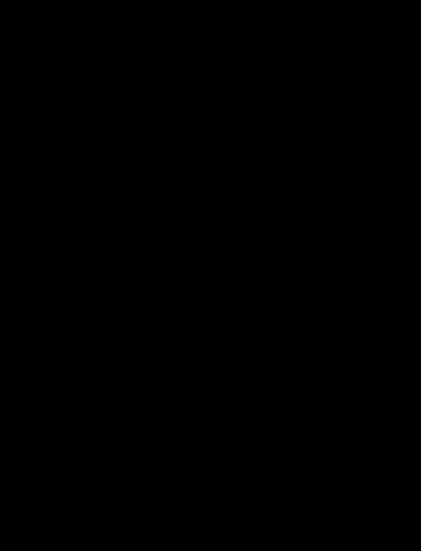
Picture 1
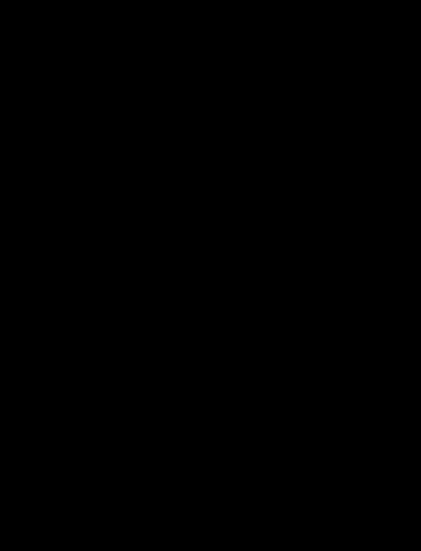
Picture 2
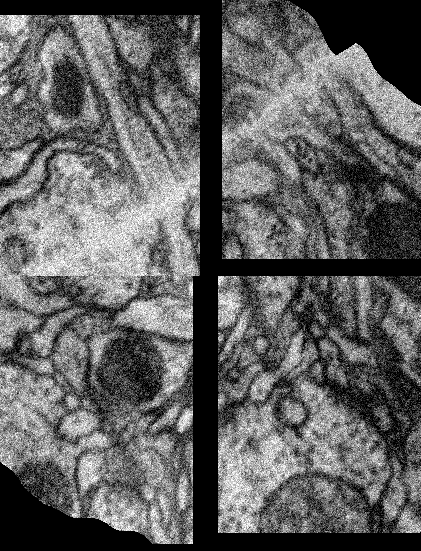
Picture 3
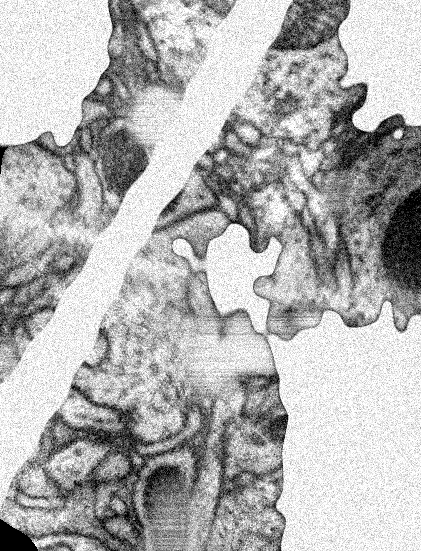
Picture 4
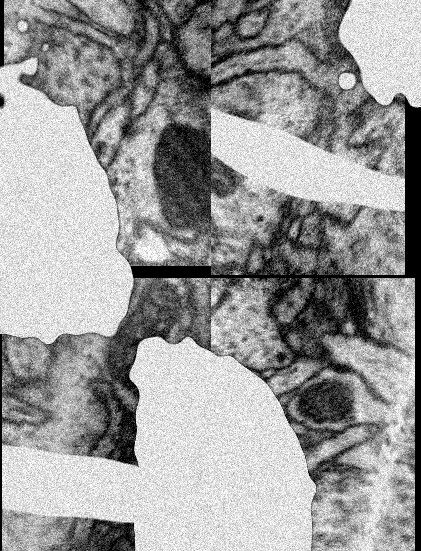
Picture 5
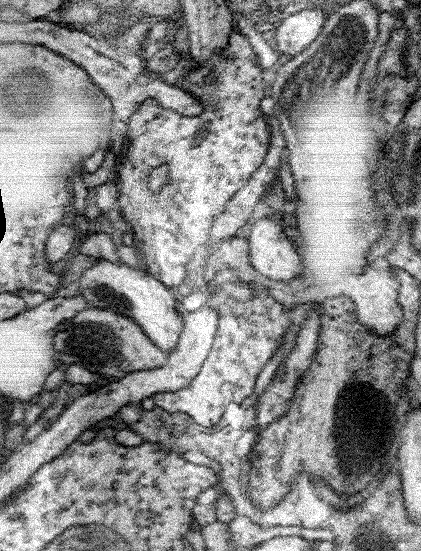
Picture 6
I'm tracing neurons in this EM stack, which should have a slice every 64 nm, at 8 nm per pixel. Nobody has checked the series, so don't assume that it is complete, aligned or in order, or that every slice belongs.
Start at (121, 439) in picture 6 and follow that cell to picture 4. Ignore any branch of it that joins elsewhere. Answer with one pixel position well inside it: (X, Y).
(249, 133)

